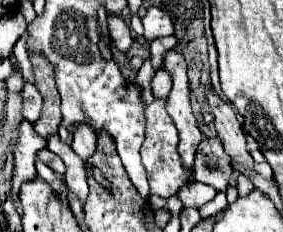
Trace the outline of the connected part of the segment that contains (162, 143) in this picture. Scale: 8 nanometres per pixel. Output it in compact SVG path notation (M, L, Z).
M155 99L147 109L145 109L145 119L147 119L147 129L145 129L145 141L141 147L141 159L149 177L149 185L151 185L151 193L149 195L157 195L157 197L171 197L175 195L183 185L185 185L185 177L191 179L189 173L185 173L185 169L181 167L181 157L177 153L177 131L173 125L173 119L169 117L169 113L165 111L165 99Z

